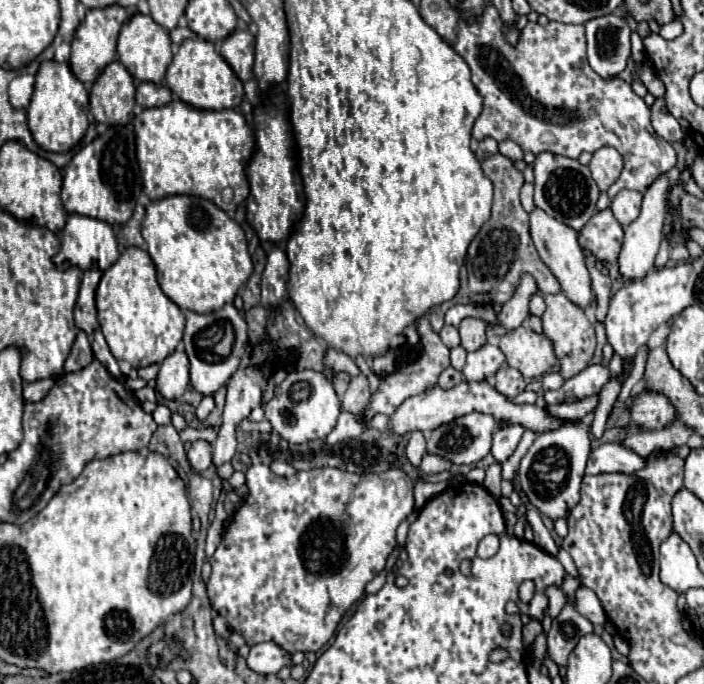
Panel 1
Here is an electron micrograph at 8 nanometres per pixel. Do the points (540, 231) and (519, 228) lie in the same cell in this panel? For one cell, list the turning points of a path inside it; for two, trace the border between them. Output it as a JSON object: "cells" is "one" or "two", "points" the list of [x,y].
{"cells":"two","points":[[530,214],[530,235],[535,248],[541,260],[545,262],[549,270],[559,281],[559,284],[561,284],[562,291]]}

